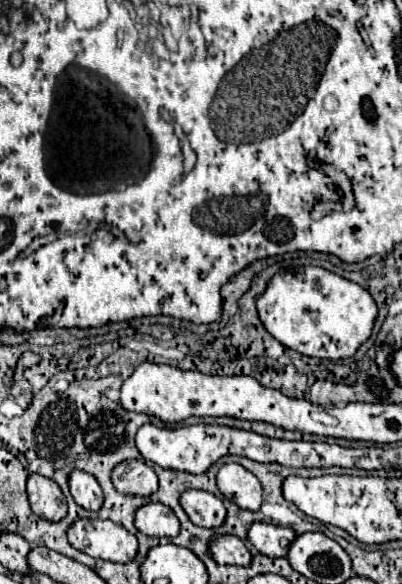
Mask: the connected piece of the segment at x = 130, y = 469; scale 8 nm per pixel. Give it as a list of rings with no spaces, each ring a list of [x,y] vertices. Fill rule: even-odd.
[[[123,461],[113,469],[113,485],[121,495],[149,497],[157,491],[157,475],[145,461]]]

